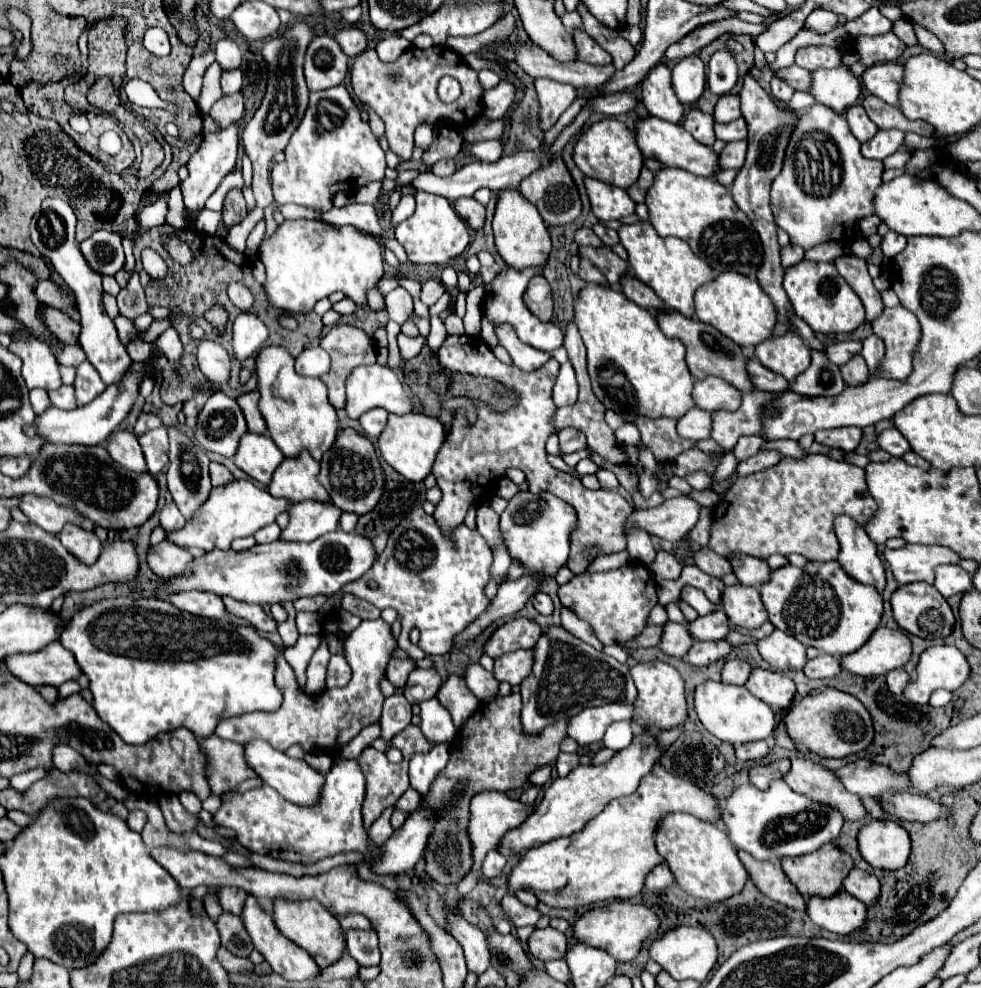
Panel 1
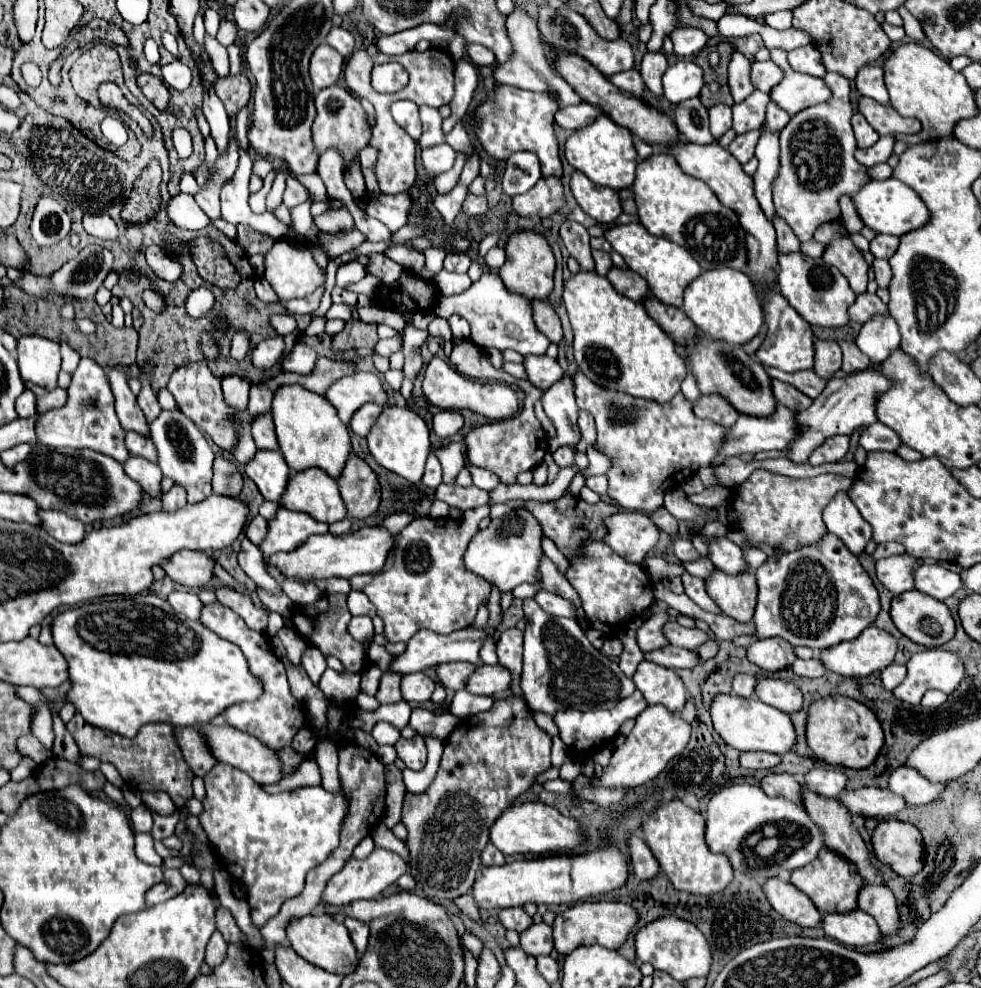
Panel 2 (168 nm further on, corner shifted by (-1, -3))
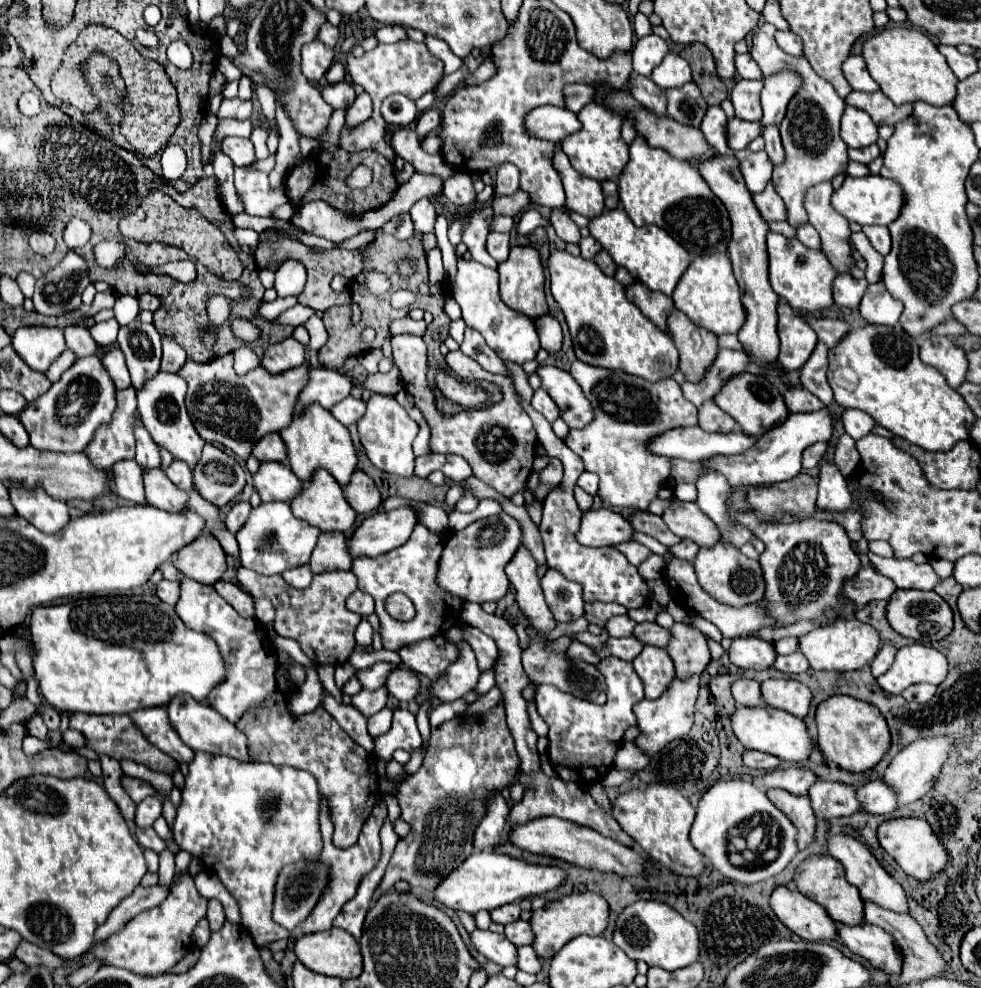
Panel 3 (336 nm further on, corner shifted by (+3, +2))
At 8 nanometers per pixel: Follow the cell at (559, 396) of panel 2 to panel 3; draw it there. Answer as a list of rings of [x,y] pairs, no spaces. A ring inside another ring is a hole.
[[[536,390],[534,392],[534,396],[532,396],[532,400],[530,400],[530,404],[534,406],[534,410],[538,410],[548,422],[554,422],[560,414],[558,414],[558,410],[556,410],[556,404],[552,402],[552,398],[548,396],[548,392],[546,390]]]

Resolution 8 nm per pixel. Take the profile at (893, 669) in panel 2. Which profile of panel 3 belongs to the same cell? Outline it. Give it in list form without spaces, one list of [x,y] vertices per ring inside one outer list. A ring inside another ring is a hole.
[[[892,644],[882,646],[882,648],[878,650],[878,654],[876,654],[876,658],[874,658],[872,664],[870,664],[870,668],[872,668],[872,676],[880,676],[880,674],[884,674],[884,672],[892,666],[894,656],[896,656],[896,648],[894,648]]]

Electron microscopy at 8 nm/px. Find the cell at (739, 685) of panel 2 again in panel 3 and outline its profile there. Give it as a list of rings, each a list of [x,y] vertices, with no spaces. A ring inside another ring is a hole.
[[[736,680],[732,684],[732,696],[738,706],[766,706],[756,680]]]

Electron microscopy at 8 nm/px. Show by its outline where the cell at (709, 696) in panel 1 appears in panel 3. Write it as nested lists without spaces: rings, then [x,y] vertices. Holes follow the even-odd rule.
[[[770,706],[760,708],[760,710],[736,708],[736,714],[732,716],[732,730],[746,748],[768,752],[768,754],[778,756],[780,760],[792,762],[792,764],[804,764],[810,758],[810,752],[814,748],[806,722],[802,718],[796,718],[788,712],[782,712],[782,710],[776,710]]]

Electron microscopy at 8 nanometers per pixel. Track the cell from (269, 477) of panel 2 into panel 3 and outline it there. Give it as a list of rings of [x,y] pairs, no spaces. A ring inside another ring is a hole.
[[[280,462],[264,464],[254,476],[254,486],[262,502],[290,502],[302,492],[302,482],[290,470],[290,466],[280,466]]]

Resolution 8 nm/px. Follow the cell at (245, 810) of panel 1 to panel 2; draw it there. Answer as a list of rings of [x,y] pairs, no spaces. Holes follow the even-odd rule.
[[[218,763],[208,777],[200,823],[218,851],[222,867],[244,885],[252,921],[262,927],[286,899],[300,895],[304,877],[320,865],[340,843],[340,831],[348,815],[350,797],[342,789],[330,793],[324,787],[300,787],[290,793],[270,795],[244,771]]]

